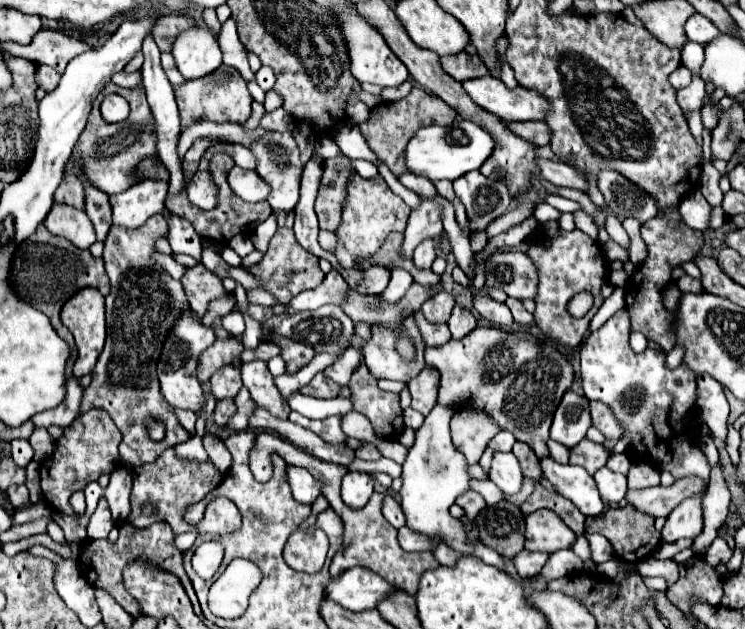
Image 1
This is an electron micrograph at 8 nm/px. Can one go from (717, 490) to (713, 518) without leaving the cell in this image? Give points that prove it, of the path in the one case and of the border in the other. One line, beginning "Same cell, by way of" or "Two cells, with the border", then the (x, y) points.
Same cell, by way of (715, 504)

